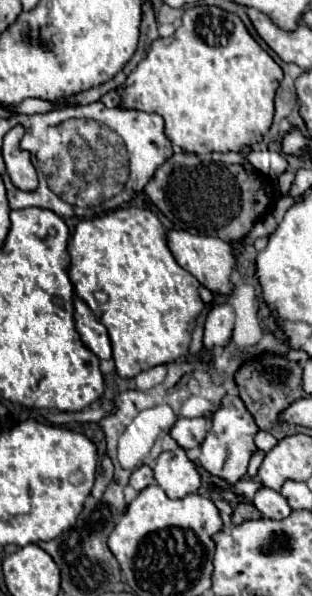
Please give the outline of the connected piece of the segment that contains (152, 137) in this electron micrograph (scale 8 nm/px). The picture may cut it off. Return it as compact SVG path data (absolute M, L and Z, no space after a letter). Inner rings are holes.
M97 101L97 103L91 103L91 105L77 105L77 107L55 109L55 111L49 111L49 113L27 115L25 123L29 123L26 128L35 127L35 123L38 123L36 126L49 127L59 125L59 121L65 121L65 119L70 118L91 118L95 119L95 121L101 121L107 127L115 129L115 133L119 133L123 137L125 145L127 145L127 151L129 151L129 157L131 157L129 181L127 181L127 185L123 187L123 191L119 195L115 195L111 201L107 201L103 205L103 209L117 209L123 203L133 201L145 189L147 181L151 181L151 177L155 175L155 169L163 161L167 161L167 157L173 155L173 145L171 145L171 141L167 139L167 135L163 131L163 117L157 115L157 113L143 113L143 111L137 111L137 109L107 109L101 101ZM30 123L33 123L33 125Z

